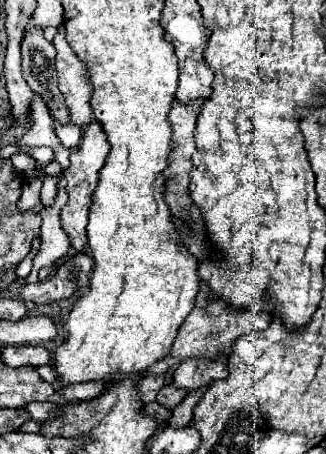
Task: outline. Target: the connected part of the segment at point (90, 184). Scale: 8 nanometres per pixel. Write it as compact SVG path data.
M92 120L86 128L86 132L82 134L82 142L78 146L78 152L70 154L70 168L64 172L66 176L66 190L68 190L68 202L66 206L62 208L60 212L60 220L62 220L62 228L64 232L68 234L70 238L70 244L76 252L84 252L84 246L86 246L86 224L88 224L88 212L90 212L90 206L92 206L92 194L96 190L96 184L98 184L98 174L104 166L104 158L108 154L108 148L110 144L106 144L106 138L104 138L104 130L100 128L100 124L96 120Z

